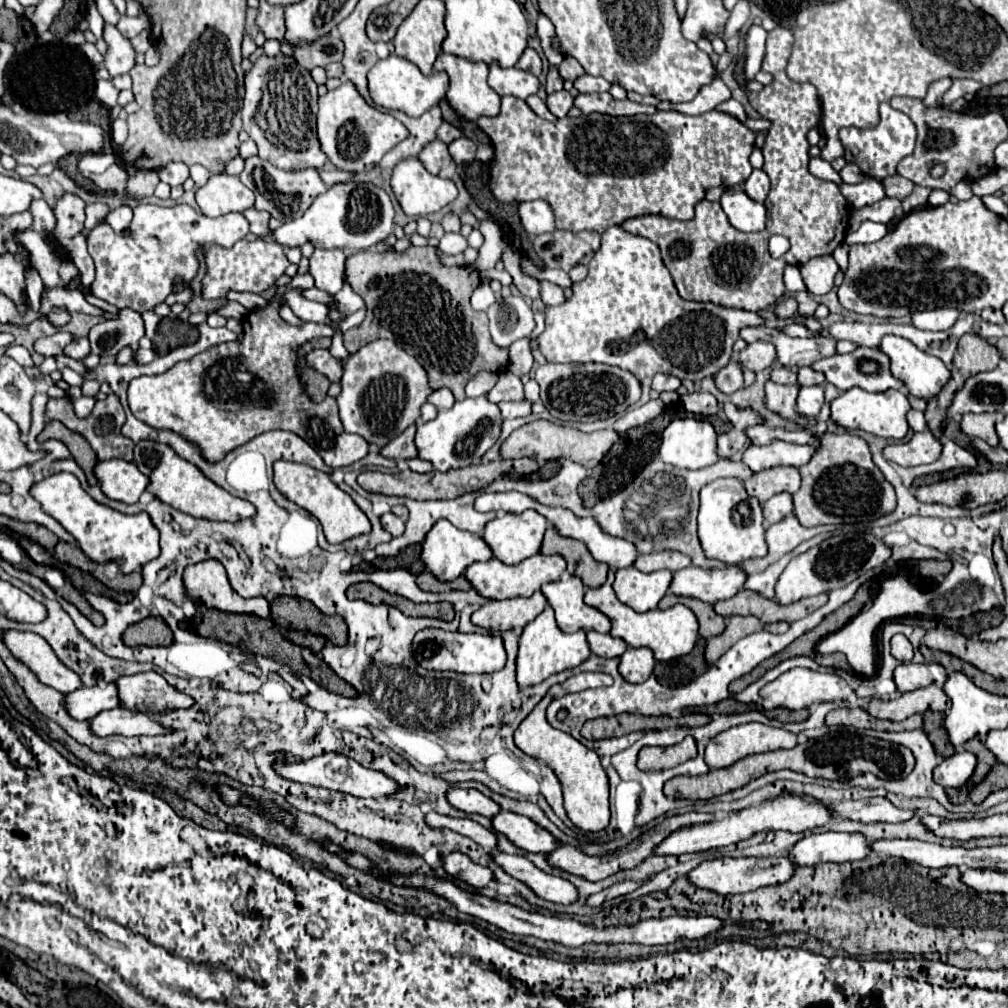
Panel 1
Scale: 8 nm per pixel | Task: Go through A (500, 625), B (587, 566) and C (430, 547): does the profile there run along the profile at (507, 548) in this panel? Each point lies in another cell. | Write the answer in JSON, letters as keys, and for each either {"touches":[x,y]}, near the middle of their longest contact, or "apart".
{"A":"apart","B":{"touches":[543,537]},"C":{"touches":[487,545]}}

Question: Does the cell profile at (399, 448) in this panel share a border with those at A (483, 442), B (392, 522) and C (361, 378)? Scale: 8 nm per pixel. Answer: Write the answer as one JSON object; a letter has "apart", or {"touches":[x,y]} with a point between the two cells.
{"A":{"touches":[414,442]},"B":"apart","C":{"touches":[398,434]}}

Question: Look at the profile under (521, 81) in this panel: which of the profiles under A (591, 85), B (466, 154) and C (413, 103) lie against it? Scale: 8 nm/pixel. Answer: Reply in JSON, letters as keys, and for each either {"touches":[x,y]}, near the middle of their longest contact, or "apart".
{"A":"apart","B":"apart","C":"apart"}

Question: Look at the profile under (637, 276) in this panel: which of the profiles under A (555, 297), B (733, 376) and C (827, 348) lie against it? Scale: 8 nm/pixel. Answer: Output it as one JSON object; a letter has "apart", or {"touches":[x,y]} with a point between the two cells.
{"A":{"touches":[556,305]},"B":{"touches":[722,367]},"C":{"touches":[749,326]}}

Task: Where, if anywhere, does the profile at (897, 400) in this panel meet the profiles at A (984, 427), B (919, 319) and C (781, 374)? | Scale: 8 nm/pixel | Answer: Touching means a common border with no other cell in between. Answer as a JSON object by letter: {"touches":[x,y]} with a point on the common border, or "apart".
{"A":"apart","B":"apart","C":"apart"}

